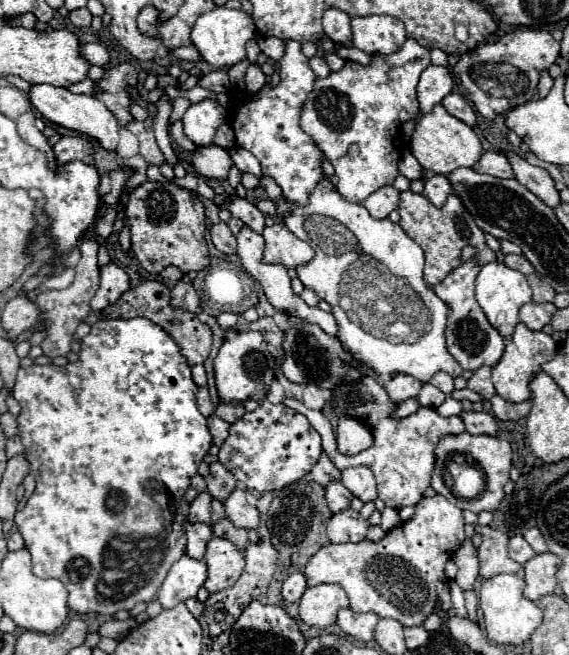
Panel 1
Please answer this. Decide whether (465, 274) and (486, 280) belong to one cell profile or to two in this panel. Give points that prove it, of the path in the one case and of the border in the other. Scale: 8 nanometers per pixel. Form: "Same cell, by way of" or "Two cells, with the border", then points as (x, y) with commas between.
Two cells, with the border (481, 266), (475, 281), (476, 298), (481, 309), (485, 312), (489, 323), (505, 339)

